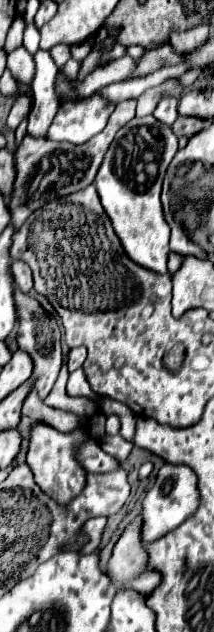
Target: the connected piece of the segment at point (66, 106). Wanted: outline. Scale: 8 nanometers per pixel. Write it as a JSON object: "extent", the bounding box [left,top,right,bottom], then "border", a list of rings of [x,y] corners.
{"extent":[48,93,116,145],"border":[[[100,93],[92,95],[86,101],[62,103],[48,129],[48,139],[68,141],[76,145],[86,143],[106,127],[114,107],[116,103],[108,101]]]}

